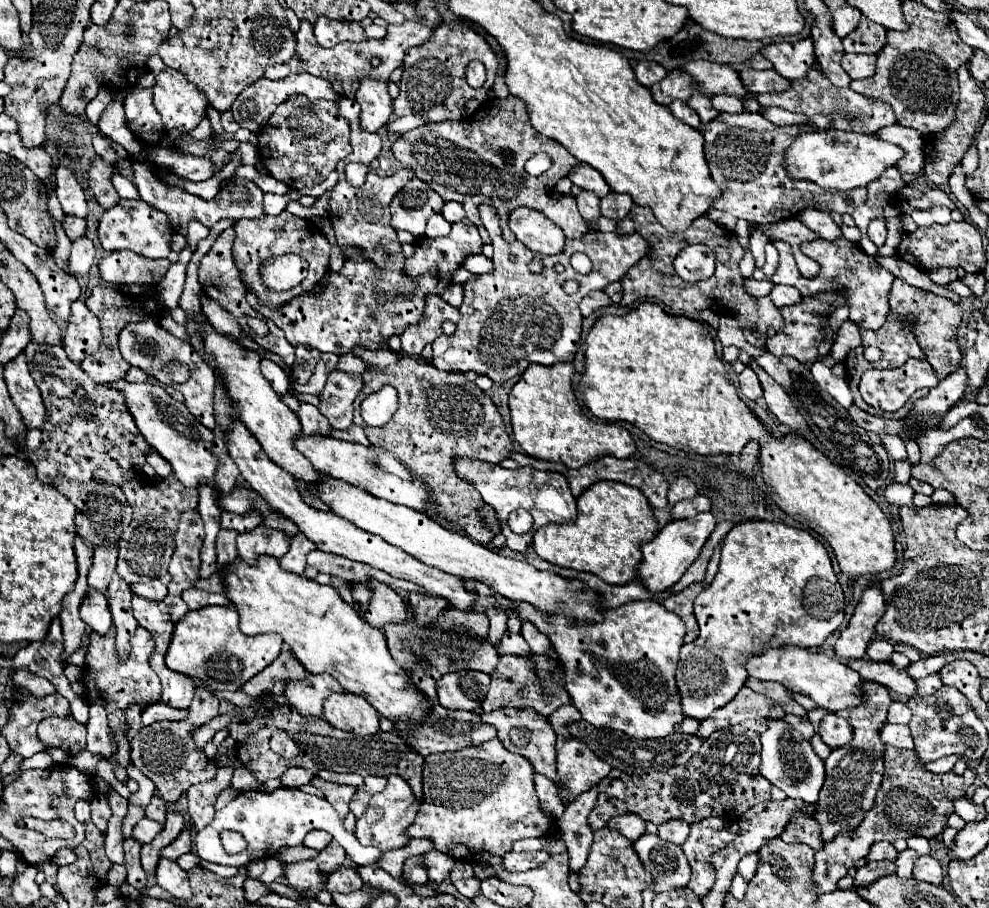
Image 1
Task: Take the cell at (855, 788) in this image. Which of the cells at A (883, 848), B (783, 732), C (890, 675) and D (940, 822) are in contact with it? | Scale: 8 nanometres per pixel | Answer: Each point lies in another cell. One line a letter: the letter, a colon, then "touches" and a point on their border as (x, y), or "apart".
A: apart
B: touches (823, 781)
C: touches (876, 682)
D: touches (871, 806)

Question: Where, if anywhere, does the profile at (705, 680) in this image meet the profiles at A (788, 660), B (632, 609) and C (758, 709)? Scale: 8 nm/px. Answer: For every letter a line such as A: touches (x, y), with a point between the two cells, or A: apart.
A: touches (776, 647)
B: touches (677, 684)
C: touches (722, 706)

